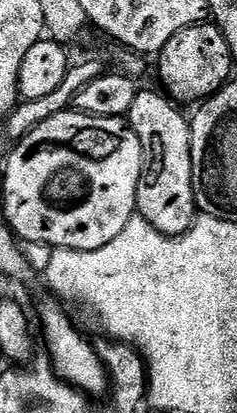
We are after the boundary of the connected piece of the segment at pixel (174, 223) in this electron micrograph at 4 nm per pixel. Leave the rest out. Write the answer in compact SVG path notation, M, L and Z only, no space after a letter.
M139 90L128 116L130 128L140 137L142 146L137 214L145 217L161 235L182 235L196 218L190 123L178 112L181 110L174 100L158 91Z

